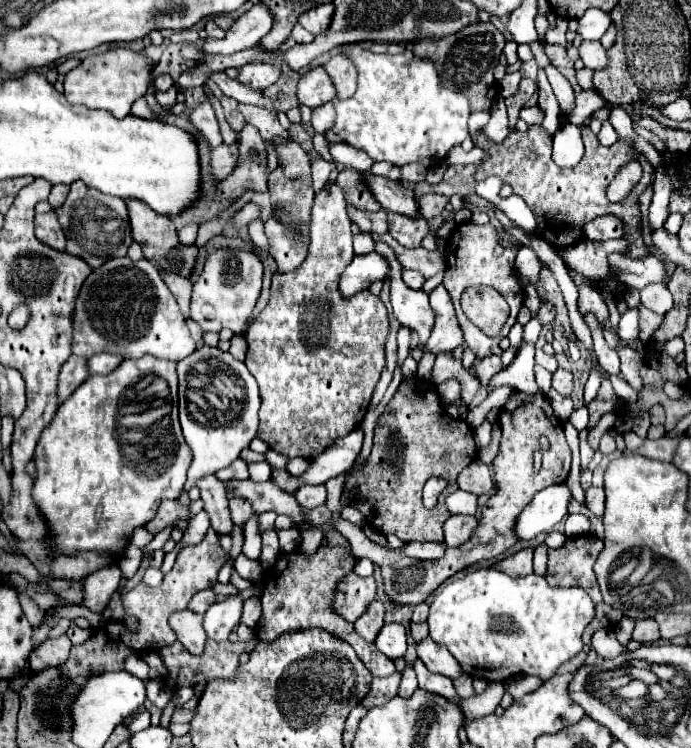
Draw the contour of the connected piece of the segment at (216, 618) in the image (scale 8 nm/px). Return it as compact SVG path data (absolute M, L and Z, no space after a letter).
M239 594L229 596L223 602L215 602L205 612L205 620L203 620L203 628L205 628L207 636L215 642L227 640L229 634L233 632L233 628L239 624L241 608L243 608L243 600L239 598Z

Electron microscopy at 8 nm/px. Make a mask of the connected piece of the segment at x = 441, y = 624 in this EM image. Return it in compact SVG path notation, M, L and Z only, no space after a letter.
M479 568L461 580L443 584L435 592L427 624L433 642L443 644L463 666L463 670L475 678L495 682L513 674L533 674L541 680L549 680L563 662L571 660L583 648L581 634L593 620L593 614L595 606L581 588L555 588L537 574L511 578L493 568Z

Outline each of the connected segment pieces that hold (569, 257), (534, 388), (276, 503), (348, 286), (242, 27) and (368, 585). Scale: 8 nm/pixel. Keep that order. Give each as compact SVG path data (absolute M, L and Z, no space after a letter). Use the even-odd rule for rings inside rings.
M625 238L607 240L603 242L591 242L591 240L581 240L579 244L571 248L555 248L553 252L567 264L571 266L577 274L587 276L589 280L603 280L609 274L609 264L607 264L607 254L609 252L623 252L627 249L628 242Z
M525 342L517 356L513 358L513 362L497 372L489 386L487 388L488 393L492 392L497 386L513 386L515 390L521 390L521 392L527 392L527 394L533 394L533 392L539 392L539 386L535 382L535 376L533 376L533 366L535 366L535 344L533 342Z
M231 480L229 486L233 488L235 498L245 498L253 504L253 510L257 514L273 510L277 514L287 514L295 522L297 528L309 526L309 522L303 520L299 504L295 496L283 492L273 480L267 482L253 482L253 480Z
M369 252L363 256L355 256L353 262L341 274L339 286L345 296L353 296L355 292L369 288L375 280L383 280L387 272L389 264L381 254Z
M259 2L241 18L235 20L235 24L231 26L231 30L227 32L223 40L207 38L203 52L205 54L233 54L239 50L253 48L271 30L271 26L273 26L273 14L263 2Z
M349 574L345 582L337 588L333 608L349 622L355 622L363 616L367 606L377 600L377 582L373 576L361 578L355 574Z

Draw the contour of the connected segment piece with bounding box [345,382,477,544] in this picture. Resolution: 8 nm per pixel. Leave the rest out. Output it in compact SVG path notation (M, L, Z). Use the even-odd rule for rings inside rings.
M401 382L401 386L395 392L393 400L385 406L383 414L379 416L379 420L375 424L375 438L373 438L373 448L371 448L371 456L367 458L367 464L361 470L355 470L347 478L347 484L345 484L345 488L353 490L353 494L355 494L353 506L361 510L361 514L367 518L367 522L373 524L383 534L393 532L405 544L413 542L413 540L419 540L419 542L443 542L441 526L443 526L445 518L451 516L443 508L443 498L457 490L459 472L477 458L477 448L475 448L475 440L473 440L473 428L461 420L461 432L453 432L451 430L453 420L445 414L437 392L435 392L433 400L425 398L425 394L427 394L427 390L419 382ZM431 476L445 478L449 484L441 492L437 504L433 508L425 508L423 502L421 502L421 490L423 490L423 484Z

